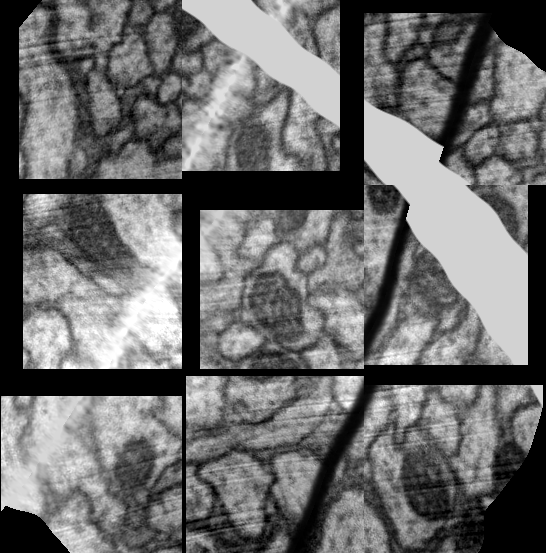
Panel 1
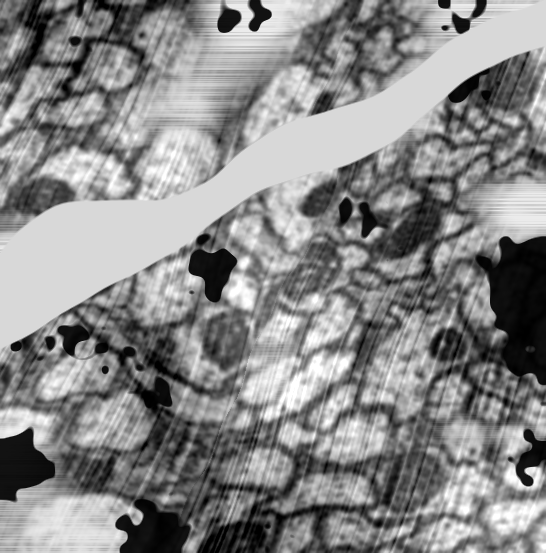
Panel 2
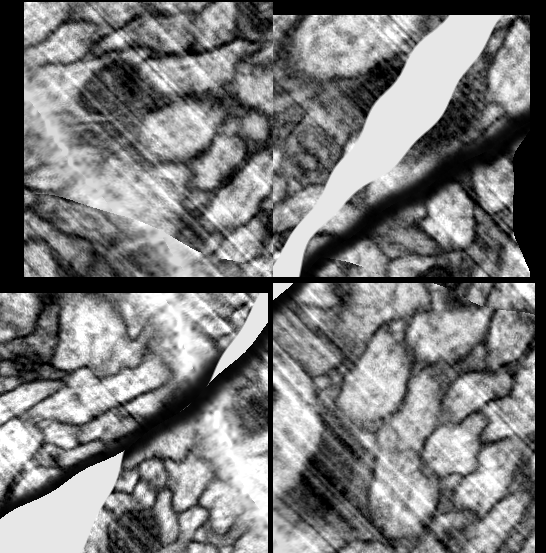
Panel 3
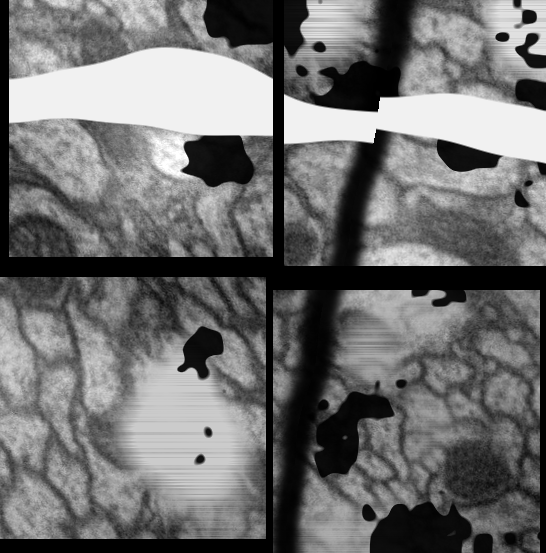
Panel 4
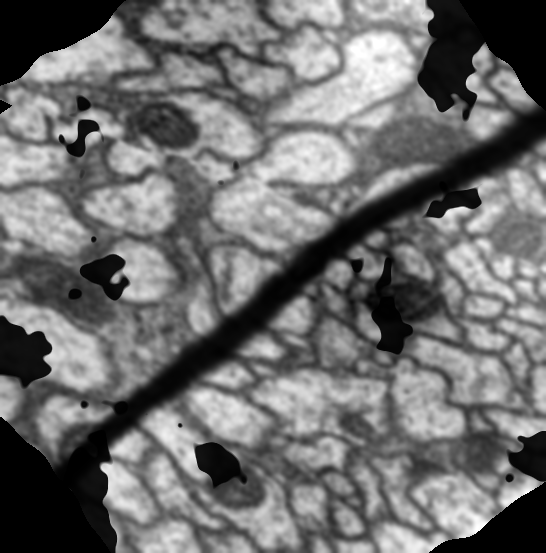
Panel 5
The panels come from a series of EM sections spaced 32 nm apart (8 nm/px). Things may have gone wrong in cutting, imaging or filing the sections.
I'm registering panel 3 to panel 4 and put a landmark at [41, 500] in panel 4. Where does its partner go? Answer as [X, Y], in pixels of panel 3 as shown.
[38, 20]

